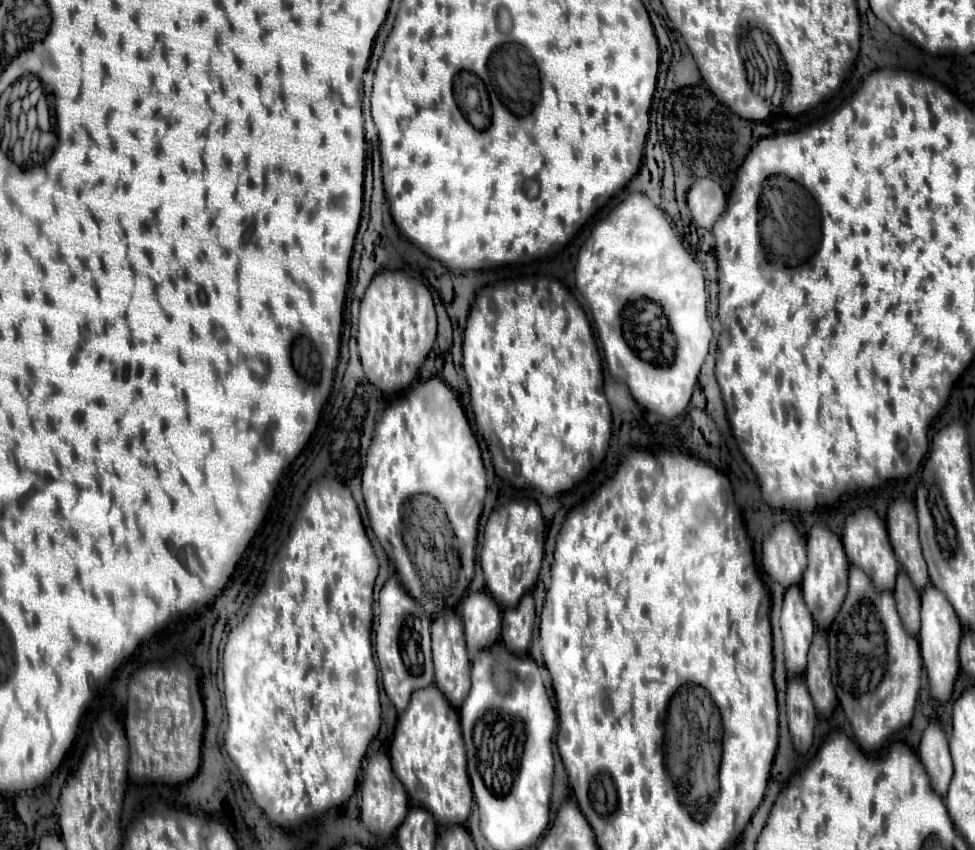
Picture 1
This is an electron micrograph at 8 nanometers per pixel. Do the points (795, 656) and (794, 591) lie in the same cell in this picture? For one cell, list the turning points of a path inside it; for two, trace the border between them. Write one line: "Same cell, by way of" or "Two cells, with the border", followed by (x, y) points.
Same cell, by way of (793, 655), (788, 621)

